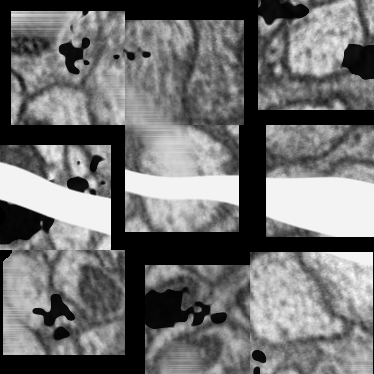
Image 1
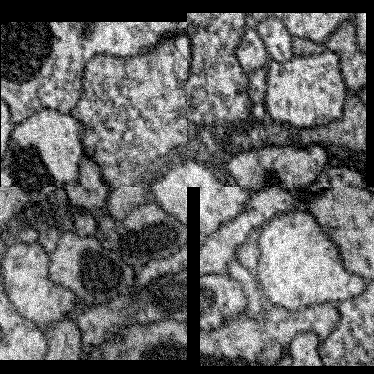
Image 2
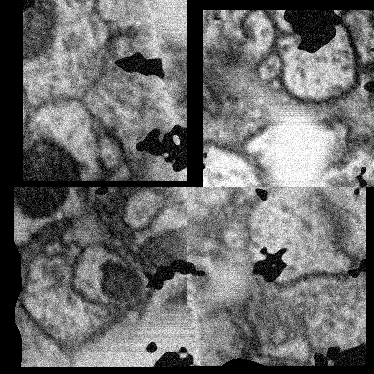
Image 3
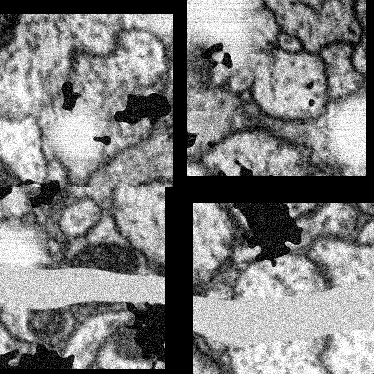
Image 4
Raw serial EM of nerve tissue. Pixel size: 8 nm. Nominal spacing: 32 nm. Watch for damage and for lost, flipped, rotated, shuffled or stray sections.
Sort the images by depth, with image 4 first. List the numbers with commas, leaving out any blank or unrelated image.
4, 3, 1, 2

